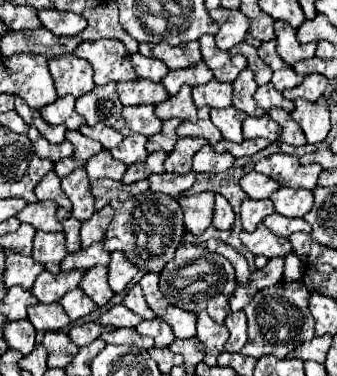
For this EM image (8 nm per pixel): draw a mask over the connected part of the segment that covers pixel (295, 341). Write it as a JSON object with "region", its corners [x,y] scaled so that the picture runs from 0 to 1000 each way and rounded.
{"region":[[[834,742],[810,763],[763,774],[745,806],[721,822],[739,854],[739,907],[715,928],[715,944],[739,944],[757,955],[780,944],[816,944],[840,955],[899,907],[923,907],[935,896],[929,886],[935,854],[911,822],[911,801],[917,801],[917,769],[899,758],[899,747]]]}

